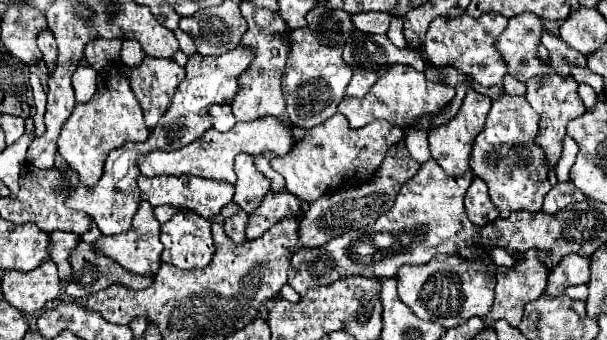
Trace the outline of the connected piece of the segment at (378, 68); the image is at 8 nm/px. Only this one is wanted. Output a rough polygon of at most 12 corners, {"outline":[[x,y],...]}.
{"outline":[[359,30],[343,46],[347,96],[363,98],[393,64],[425,68],[421,52]]}

